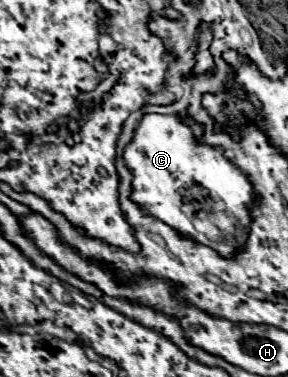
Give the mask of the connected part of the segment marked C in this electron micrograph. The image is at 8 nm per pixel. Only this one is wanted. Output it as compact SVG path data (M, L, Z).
M143 114L141 122L135 128L133 140L123 150L123 162L133 174L129 198L135 204L141 204L141 208L145 208L149 216L169 224L181 236L193 236L193 240L213 248L219 256L233 258L237 254L235 246L225 242L215 244L203 232L195 230L193 220L181 210L181 184L201 184L207 188L209 198L219 198L227 206L243 206L245 224L253 222L251 210L259 196L255 194L245 172L233 166L233 162L225 156L225 150L221 146L209 146L207 142L203 142L203 134L203 124L187 124L185 116L181 114Z

